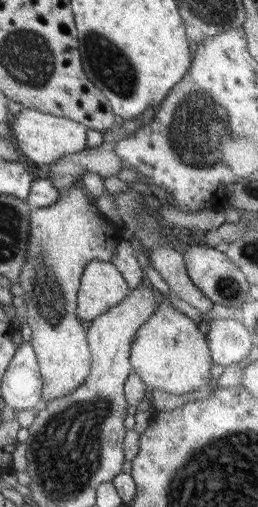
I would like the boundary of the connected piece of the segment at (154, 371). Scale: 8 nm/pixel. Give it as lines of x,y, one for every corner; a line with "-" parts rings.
163,300
154,314
137,328
129,358
132,373
140,377
148,390
162,390
172,395
188,394
206,386
212,380
214,362
207,348
207,338
199,331
199,326

